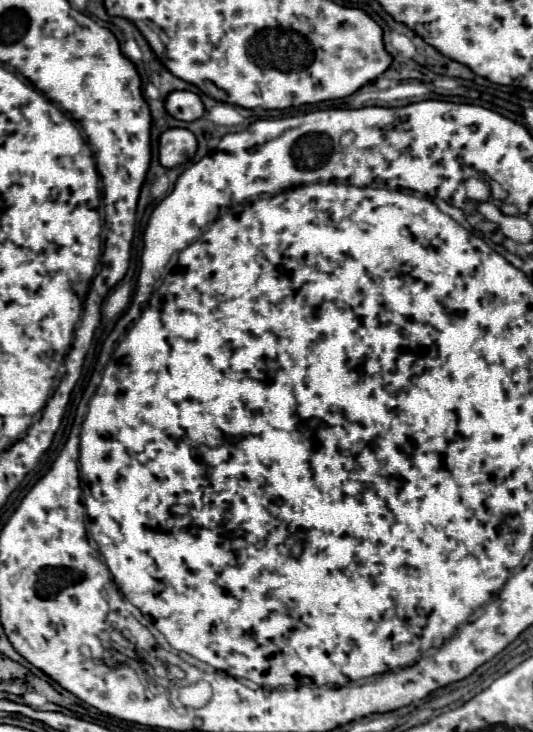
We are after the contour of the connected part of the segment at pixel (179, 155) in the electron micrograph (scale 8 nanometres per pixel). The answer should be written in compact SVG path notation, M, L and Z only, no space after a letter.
M168 128L160 136L160 164L174 168L196 154L196 136L186 128Z

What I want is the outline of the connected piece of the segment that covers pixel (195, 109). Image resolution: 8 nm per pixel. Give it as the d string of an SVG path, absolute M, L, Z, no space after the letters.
M182 90L182 92L172 92L166 98L166 110L168 114L172 114L176 120L184 120L184 122L192 122L198 120L206 114L204 104L200 100L198 94Z

